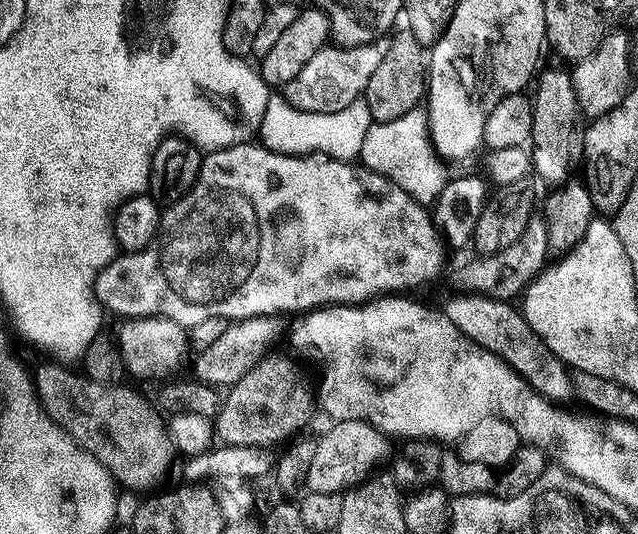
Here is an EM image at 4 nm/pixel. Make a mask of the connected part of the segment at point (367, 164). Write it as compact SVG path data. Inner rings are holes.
M420 108L406 112L406 116L398 116L398 120L373 122L366 132L366 140L362 140L359 161L363 169L386 176L386 180L398 184L402 192L421 204L435 203L444 185L450 181L450 174L444 171L444 164L432 148L428 115Z

